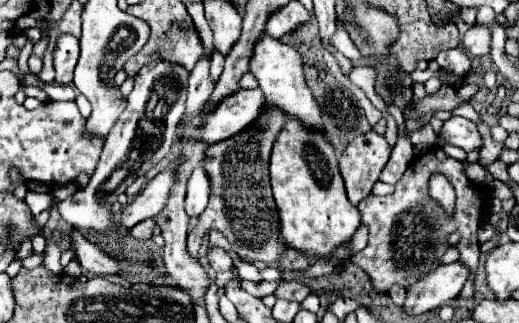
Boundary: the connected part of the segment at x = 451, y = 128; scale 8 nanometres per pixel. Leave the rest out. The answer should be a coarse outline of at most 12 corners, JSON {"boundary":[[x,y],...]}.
{"boundary":[[452,116],[438,134],[466,152],[480,148],[474,122]]}

